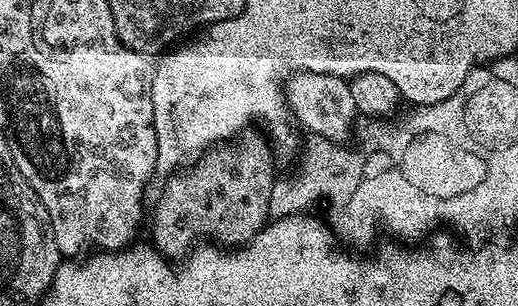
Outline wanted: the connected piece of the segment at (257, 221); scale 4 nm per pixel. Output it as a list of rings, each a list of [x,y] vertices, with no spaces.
[[[254,132],[243,133],[233,144],[222,144],[207,150],[189,169],[175,173],[167,181],[171,182],[163,188],[154,208],[152,245],[158,253],[171,260],[182,260],[203,240],[209,240],[223,248],[237,248],[245,246],[262,231],[271,217],[270,201],[276,177],[274,178],[274,162],[270,159],[271,143],[261,133],[250,133]]]

